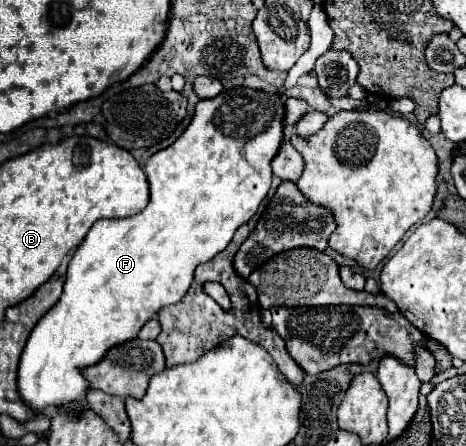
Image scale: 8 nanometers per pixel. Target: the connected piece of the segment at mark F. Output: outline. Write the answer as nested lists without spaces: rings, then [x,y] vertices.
[[[233,88],[233,90],[225,90],[221,92],[219,96],[215,98],[207,98],[207,100],[201,100],[197,106],[195,106],[195,116],[191,120],[191,124],[187,126],[187,130],[165,150],[157,152],[155,156],[151,156],[147,162],[145,162],[145,176],[147,176],[147,182],[149,182],[149,188],[151,188],[151,198],[149,198],[149,204],[135,216],[129,216],[129,218],[113,218],[113,220],[97,220],[89,234],[85,236],[83,244],[77,248],[77,252],[73,254],[71,262],[69,262],[69,268],[67,268],[67,276],[65,276],[65,284],[63,284],[63,294],[59,298],[59,304],[49,310],[33,328],[25,348],[23,348],[23,354],[21,354],[21,360],[19,360],[19,376],[17,376],[17,388],[19,388],[19,396],[21,400],[33,408],[37,414],[45,412],[49,406],[67,406],[75,400],[83,400],[87,396],[87,390],[89,390],[89,382],[81,376],[81,370],[83,368],[89,368],[93,364],[97,364],[101,360],[103,354],[107,354],[113,346],[119,346],[123,342],[129,342],[133,338],[137,338],[141,326],[155,318],[157,312],[165,306],[171,306],[171,304],[177,304],[185,292],[189,290],[191,282],[193,282],[193,272],[199,264],[211,260],[215,254],[219,254],[221,250],[227,248],[227,244],[231,242],[235,230],[241,226],[241,224],[247,224],[249,218],[257,212],[261,200],[267,196],[269,188],[271,188],[271,160],[275,158],[275,154],[279,152],[279,146],[283,142],[283,98],[277,96],[275,92],[263,92],[263,90],[251,90],[251,88]]]

